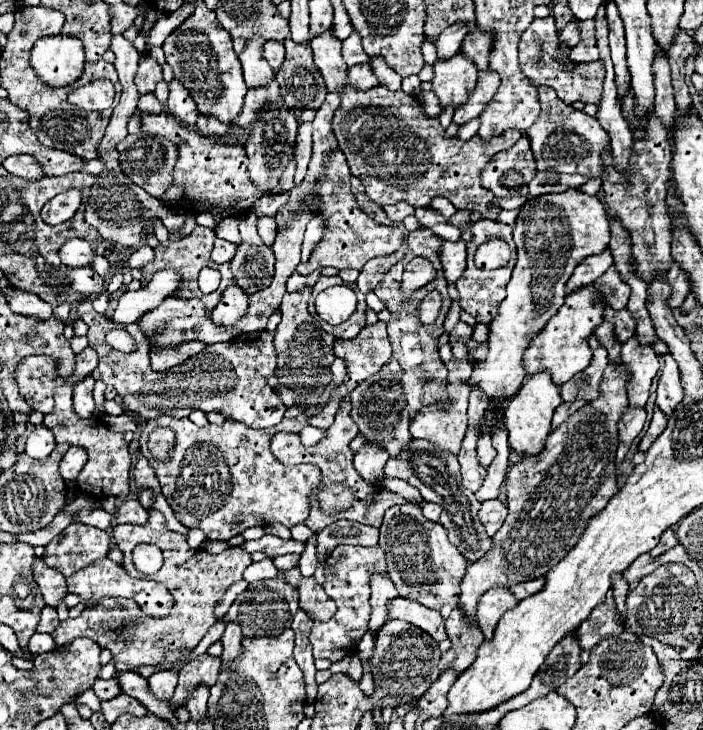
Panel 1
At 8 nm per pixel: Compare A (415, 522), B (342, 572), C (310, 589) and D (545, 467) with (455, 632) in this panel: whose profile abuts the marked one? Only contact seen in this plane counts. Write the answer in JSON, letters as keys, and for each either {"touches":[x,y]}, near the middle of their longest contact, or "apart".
{"A":{"touches":[452,611]},"B":"apart","C":"apart","D":{"touches":[465,616]}}

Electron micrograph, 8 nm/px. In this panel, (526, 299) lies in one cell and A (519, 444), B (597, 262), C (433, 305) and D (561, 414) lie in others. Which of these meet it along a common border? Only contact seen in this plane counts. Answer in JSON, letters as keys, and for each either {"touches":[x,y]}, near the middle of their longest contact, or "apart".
{"A":{"touches":[516,395]},"B":{"touches":[579,264]},"C":"apart","D":"apart"}

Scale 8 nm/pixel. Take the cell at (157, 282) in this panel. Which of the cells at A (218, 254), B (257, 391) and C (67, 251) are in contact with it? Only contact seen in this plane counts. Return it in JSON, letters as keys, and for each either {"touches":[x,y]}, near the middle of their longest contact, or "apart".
{"A":"apart","B":{"touches":[122,325]},"C":"apart"}

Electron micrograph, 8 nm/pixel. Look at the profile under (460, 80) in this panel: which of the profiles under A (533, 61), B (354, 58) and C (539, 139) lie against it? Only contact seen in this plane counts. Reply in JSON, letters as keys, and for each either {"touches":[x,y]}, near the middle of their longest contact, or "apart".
{"A":"apart","B":"apart","C":"apart"}

